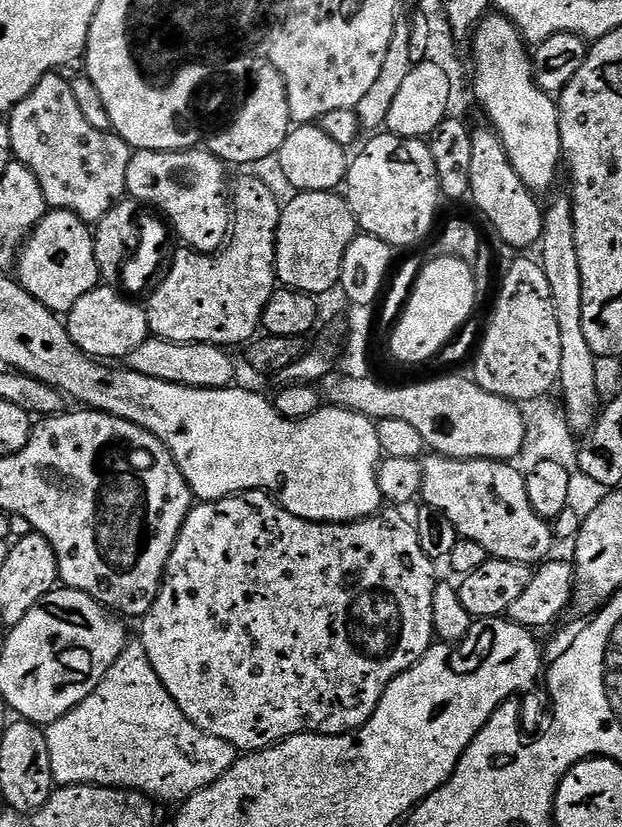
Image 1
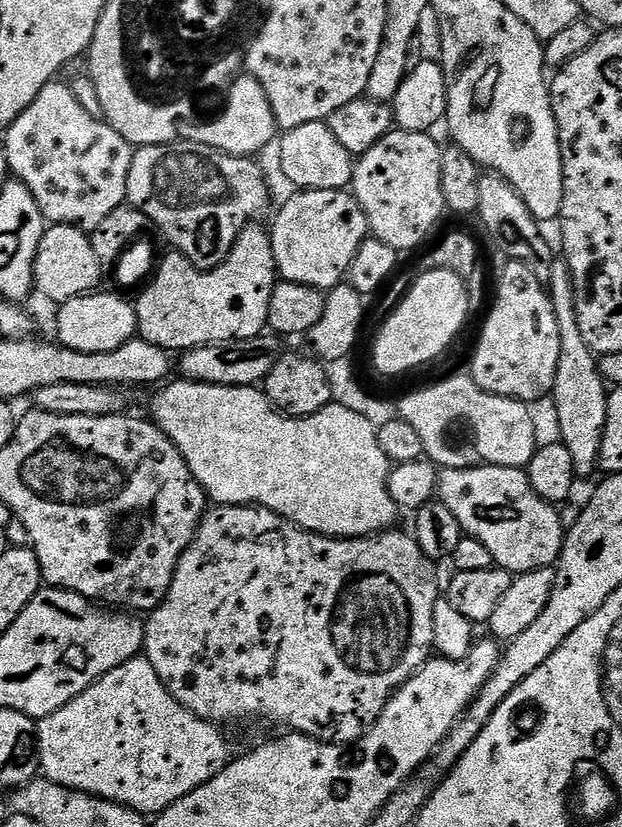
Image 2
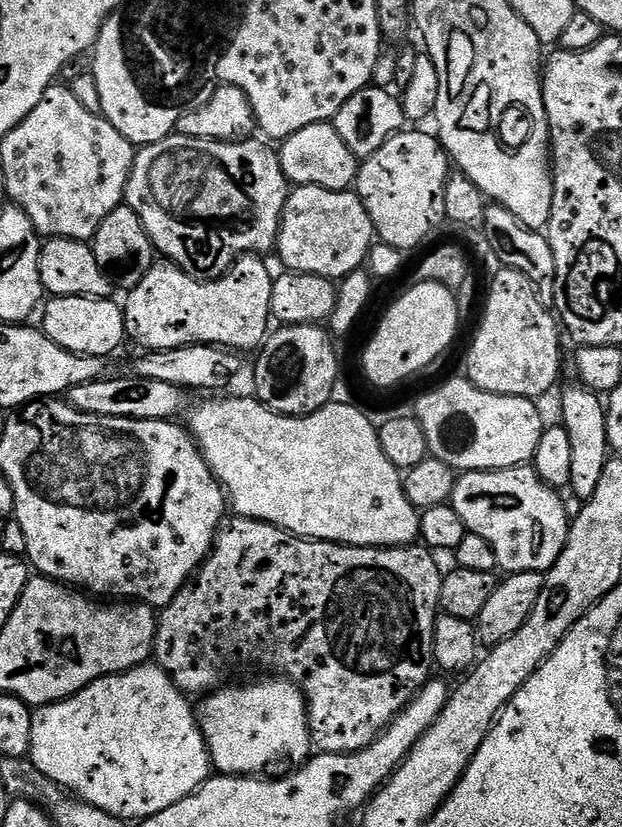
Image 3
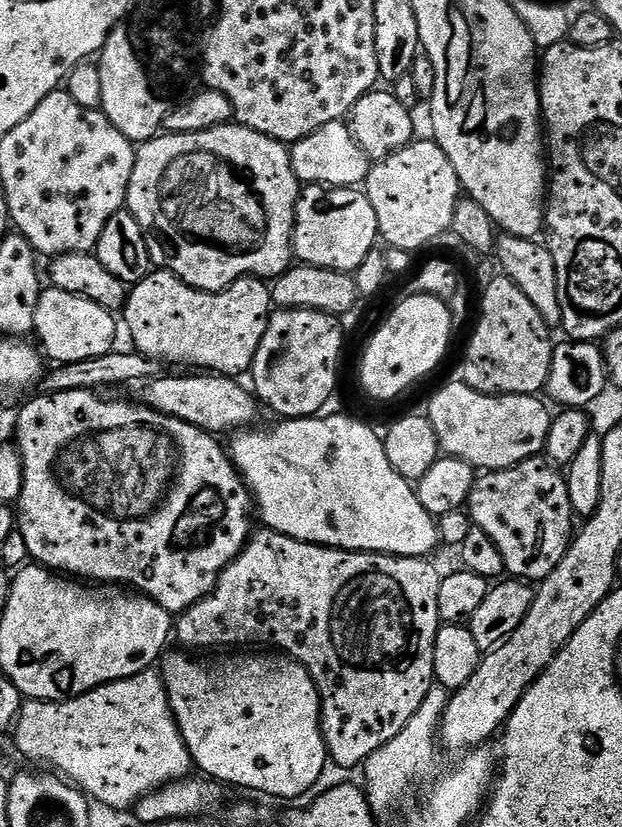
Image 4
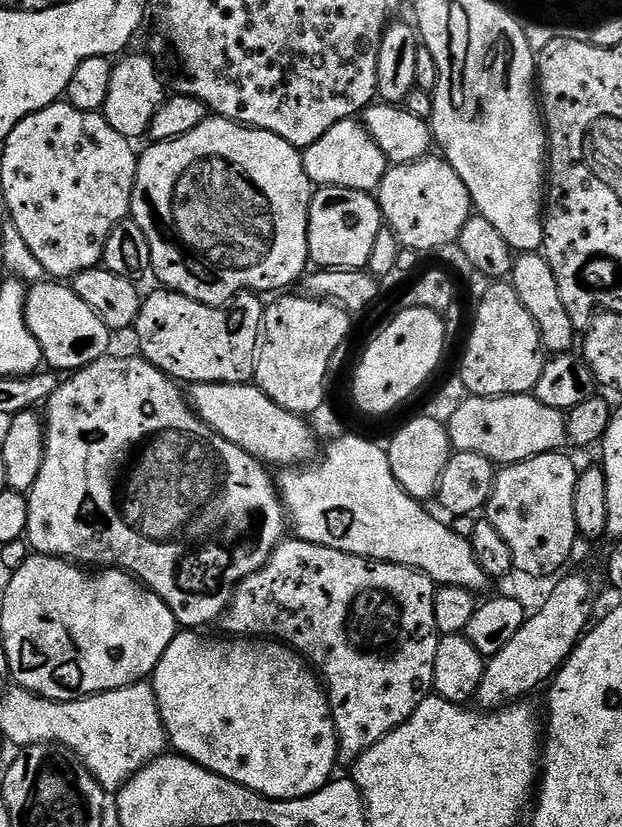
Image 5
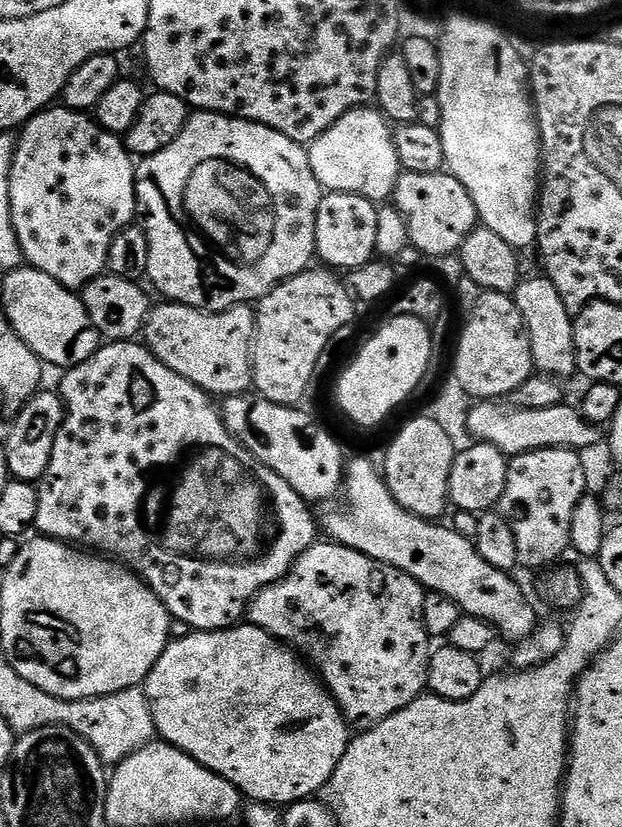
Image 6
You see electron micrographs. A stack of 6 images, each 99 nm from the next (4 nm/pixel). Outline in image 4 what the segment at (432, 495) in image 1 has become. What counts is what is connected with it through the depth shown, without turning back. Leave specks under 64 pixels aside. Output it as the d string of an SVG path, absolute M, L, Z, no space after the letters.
M547 459L524 460L512 468L481 475L470 494L466 511L475 527L494 538L502 550L505 573L525 582L539 582L562 562L574 539L574 513L565 473Z

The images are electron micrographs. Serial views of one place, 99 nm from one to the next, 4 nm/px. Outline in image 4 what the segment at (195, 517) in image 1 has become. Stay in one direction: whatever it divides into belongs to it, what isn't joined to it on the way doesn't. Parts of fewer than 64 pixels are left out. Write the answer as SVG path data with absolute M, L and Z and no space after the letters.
M260 530L244 546L244 551L220 573L211 596L204 596L194 606L179 613L174 624L175 639L180 639L185 649L220 648L223 644L273 644L273 649L287 654L314 678L320 695L320 727L324 730L324 741L333 765L340 768L359 769L365 760L386 742L390 742L418 714L418 706L426 702L426 694L434 686L434 638L442 627L438 614L438 586L442 572L432 565L433 561L419 556L385 556L379 552L345 552L343 548L326 548L322 544L308 544L305 540L295 540L281 532Z

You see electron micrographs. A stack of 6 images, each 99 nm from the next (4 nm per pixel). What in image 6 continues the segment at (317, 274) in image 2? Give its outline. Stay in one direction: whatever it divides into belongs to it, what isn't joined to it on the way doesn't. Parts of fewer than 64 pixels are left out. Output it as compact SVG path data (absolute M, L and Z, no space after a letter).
M328 192L321 199L316 219L316 256L329 269L351 270L369 264L376 256L378 242L377 205L358 194Z

